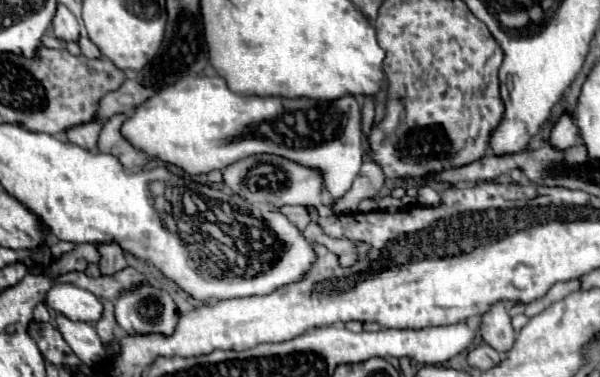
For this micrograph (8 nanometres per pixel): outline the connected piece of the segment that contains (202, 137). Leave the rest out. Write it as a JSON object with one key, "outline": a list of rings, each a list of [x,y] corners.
{"outline":[[[186,75],[186,79],[180,79],[178,83],[174,83],[174,87],[166,87],[166,91],[160,91],[158,95],[154,95],[152,99],[148,99],[142,107],[138,107],[138,111],[134,111],[126,123],[122,125],[122,135],[126,135],[126,139],[130,139],[130,143],[134,143],[134,147],[142,147],[142,151],[146,151],[148,155],[154,155],[166,163],[178,165],[180,169],[184,169],[188,175],[198,175],[198,173],[210,173],[212,169],[224,169],[230,163],[236,163],[240,159],[246,159],[250,155],[258,155],[258,153],[274,153],[274,155],[282,155],[286,159],[294,159],[296,163],[302,163],[306,167],[318,167],[324,175],[326,175],[326,189],[332,193],[334,199],[340,199],[350,187],[352,181],[356,179],[356,175],[360,173],[362,167],[362,113],[360,113],[360,103],[354,95],[344,95],[340,99],[334,101],[316,101],[316,99],[308,99],[308,97],[298,97],[298,99],[286,99],[286,97],[258,97],[258,95],[238,95],[234,91],[228,89],[226,81],[222,77],[194,77],[194,75]]]}

